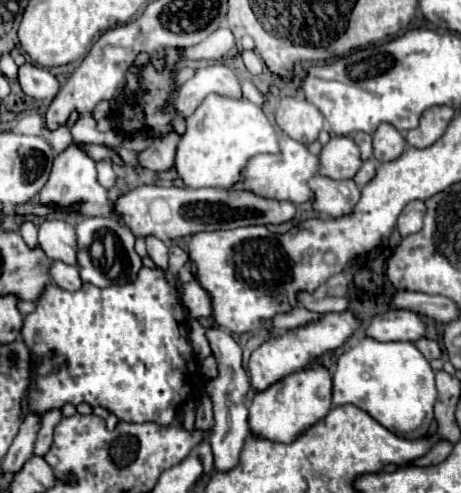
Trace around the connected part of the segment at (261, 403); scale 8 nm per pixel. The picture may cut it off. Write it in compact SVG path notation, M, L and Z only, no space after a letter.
M323 366L305 368L297 374L289 374L289 378L283 378L281 382L269 386L269 390L263 390L253 396L249 404L251 434L273 442L293 442L307 428L325 418L325 414L331 408L331 392L333 392L331 374Z

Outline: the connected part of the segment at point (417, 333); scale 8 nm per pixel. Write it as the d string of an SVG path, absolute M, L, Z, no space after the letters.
M391 310L387 314L377 314L365 328L365 334L379 342L415 342L427 334L427 324L411 310Z

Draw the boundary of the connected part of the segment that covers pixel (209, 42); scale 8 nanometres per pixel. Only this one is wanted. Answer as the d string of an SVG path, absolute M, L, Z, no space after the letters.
M219 28L215 30L209 38L205 38L201 44L197 46L191 46L191 48L183 48L183 58L187 60L199 60L199 58L221 58L231 46L235 44L235 38L233 34L227 30L227 28Z

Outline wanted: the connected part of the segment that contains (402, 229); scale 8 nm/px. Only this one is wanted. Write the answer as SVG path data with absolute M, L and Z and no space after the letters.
M409 202L403 212L397 218L397 228L401 236L409 236L421 230L423 226L423 216L425 216L425 204L423 202Z

